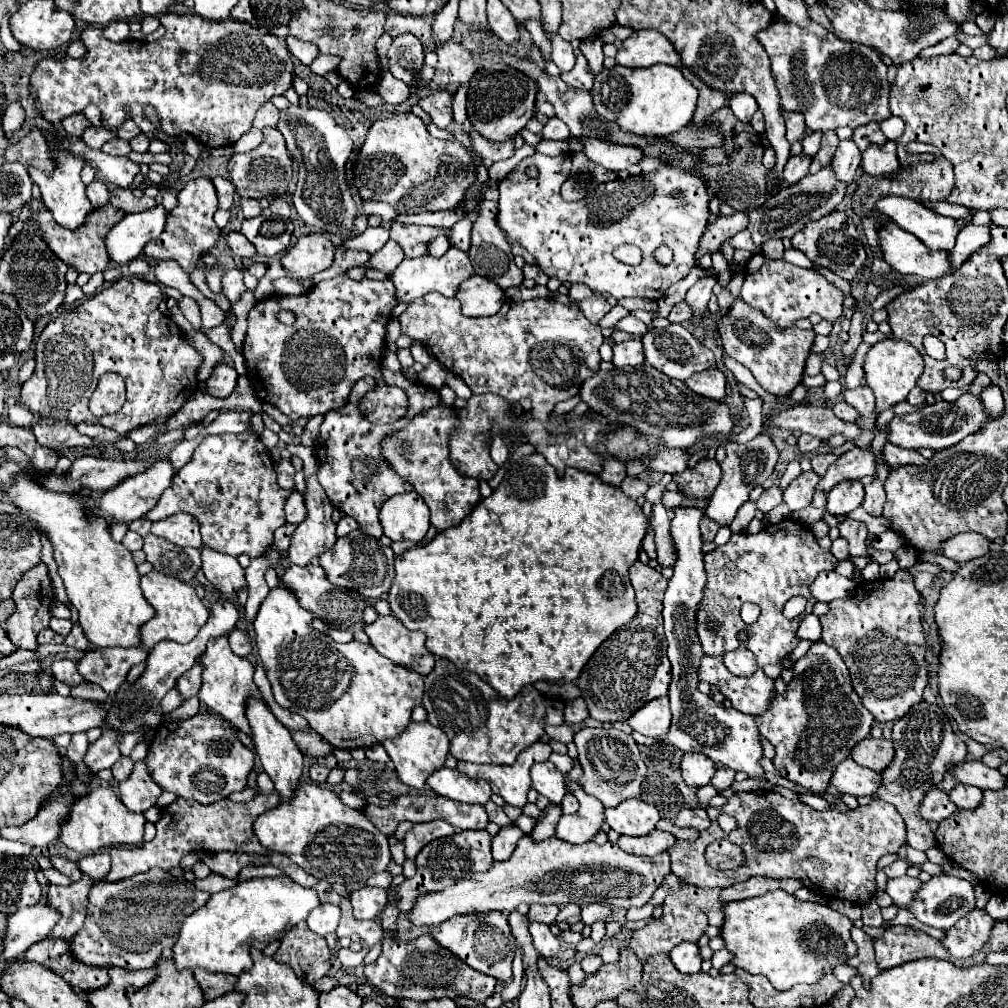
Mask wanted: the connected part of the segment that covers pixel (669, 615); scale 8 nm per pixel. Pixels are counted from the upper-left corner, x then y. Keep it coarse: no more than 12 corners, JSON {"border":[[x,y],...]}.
{"border":[[674,508],[664,596],[672,726],[664,740],[764,778],[756,716],[696,690],[700,520]]}

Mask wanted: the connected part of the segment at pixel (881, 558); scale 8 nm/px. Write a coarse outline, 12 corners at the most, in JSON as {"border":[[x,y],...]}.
{"border":[[868,536],[866,546],[870,556],[878,564],[886,564],[894,558],[892,552],[882,552],[872,548],[872,536]]}

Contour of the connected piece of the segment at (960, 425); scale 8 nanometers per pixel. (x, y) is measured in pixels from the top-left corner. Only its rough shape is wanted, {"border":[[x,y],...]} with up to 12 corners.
{"border":[[978,396],[938,400],[884,428],[900,448],[944,450],[976,434]]}

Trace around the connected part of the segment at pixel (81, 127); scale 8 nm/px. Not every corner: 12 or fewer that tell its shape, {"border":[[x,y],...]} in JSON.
{"border":[[72,114],[62,120],[68,136],[82,136],[90,126],[84,114]]}

